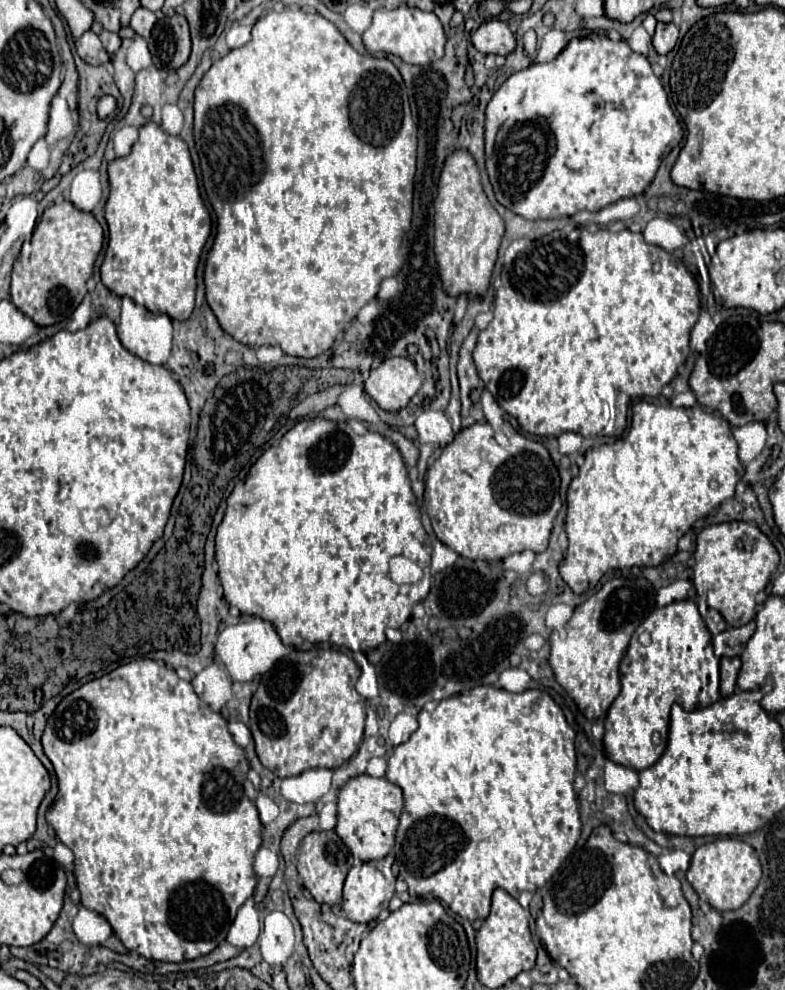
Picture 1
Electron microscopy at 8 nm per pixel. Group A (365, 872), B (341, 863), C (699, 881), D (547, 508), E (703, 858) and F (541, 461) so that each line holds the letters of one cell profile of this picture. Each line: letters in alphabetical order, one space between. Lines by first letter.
A
B
C E
D F

